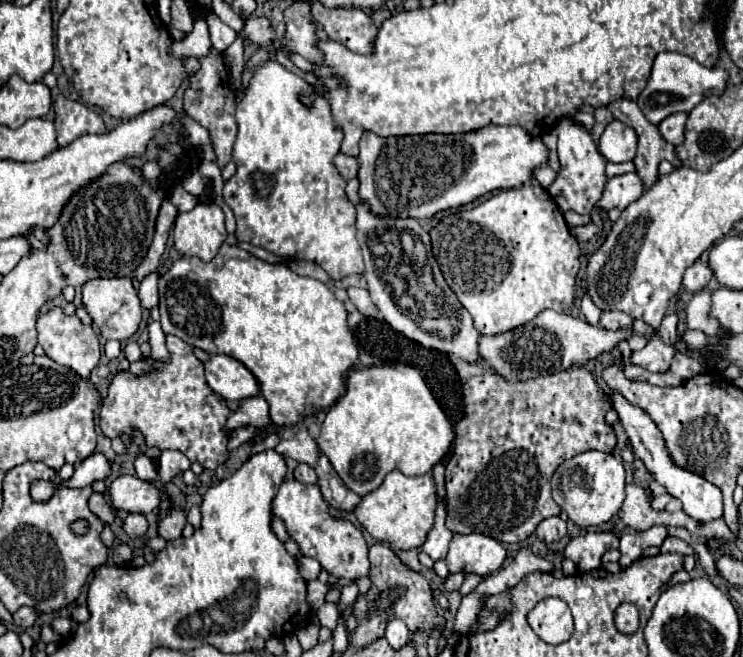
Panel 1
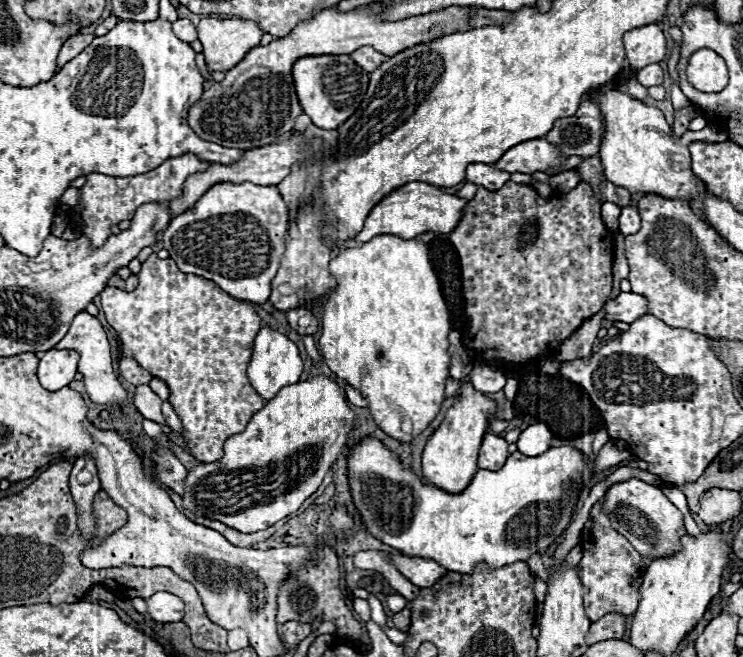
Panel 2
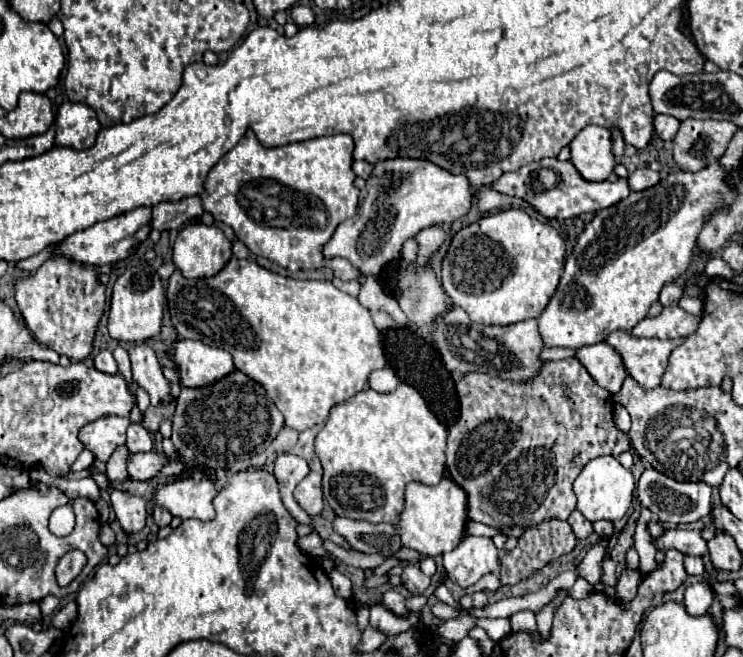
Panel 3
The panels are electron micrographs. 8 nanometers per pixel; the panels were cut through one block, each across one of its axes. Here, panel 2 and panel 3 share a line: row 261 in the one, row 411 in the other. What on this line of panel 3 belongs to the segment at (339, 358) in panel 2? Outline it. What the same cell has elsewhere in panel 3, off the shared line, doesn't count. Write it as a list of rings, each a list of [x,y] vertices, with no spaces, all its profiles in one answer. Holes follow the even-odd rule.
[[[400,384],[390,394],[380,394],[366,388],[352,396],[348,402],[332,408],[326,426],[316,436],[314,448],[324,468],[324,500],[332,508],[334,516],[348,516],[350,520],[368,520],[370,524],[398,524],[400,512],[404,510],[406,484],[438,484],[442,480],[446,464],[446,428],[428,410],[424,398],[412,386]]]

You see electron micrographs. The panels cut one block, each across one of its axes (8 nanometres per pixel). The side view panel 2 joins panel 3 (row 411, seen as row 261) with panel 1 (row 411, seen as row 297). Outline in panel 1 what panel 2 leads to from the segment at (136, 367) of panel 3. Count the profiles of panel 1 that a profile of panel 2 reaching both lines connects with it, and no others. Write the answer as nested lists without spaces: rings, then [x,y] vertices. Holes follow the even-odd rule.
[[[167,335],[167,343],[174,343],[174,347],[168,347],[170,353],[170,364],[162,364],[156,362],[160,372],[146,373],[141,375],[133,375],[128,370],[117,373],[111,381],[107,396],[104,398],[104,404],[100,408],[100,428],[102,434],[111,440],[121,436],[122,432],[128,432],[132,428],[138,428],[144,436],[146,436],[146,444],[150,448],[158,448],[168,450],[180,450],[182,454],[188,456],[190,462],[200,462],[206,470],[214,470],[220,464],[224,464],[228,460],[228,436],[222,432],[222,426],[230,414],[230,408],[226,406],[222,396],[214,396],[214,392],[208,388],[206,380],[204,380],[204,364],[200,360],[196,360],[196,356],[192,354],[192,346],[188,346],[182,339]]]

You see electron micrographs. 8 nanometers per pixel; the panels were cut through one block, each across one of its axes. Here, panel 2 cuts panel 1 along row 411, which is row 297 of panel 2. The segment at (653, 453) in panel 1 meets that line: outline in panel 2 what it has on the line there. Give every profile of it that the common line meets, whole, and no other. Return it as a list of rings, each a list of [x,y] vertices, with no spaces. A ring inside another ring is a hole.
[[[620,292],[614,300],[604,304],[604,320],[608,322],[626,322],[632,324],[632,320],[646,314],[646,300],[644,296],[636,296],[632,292]]]

